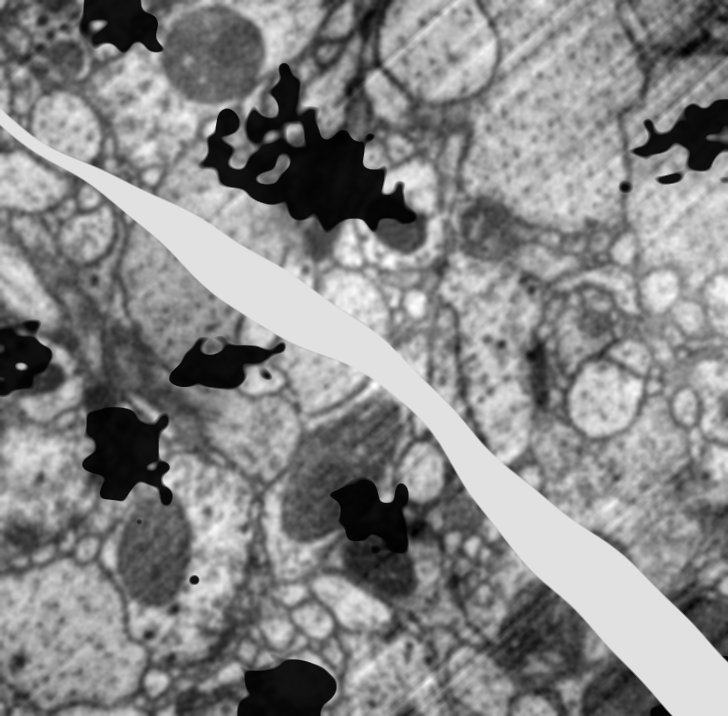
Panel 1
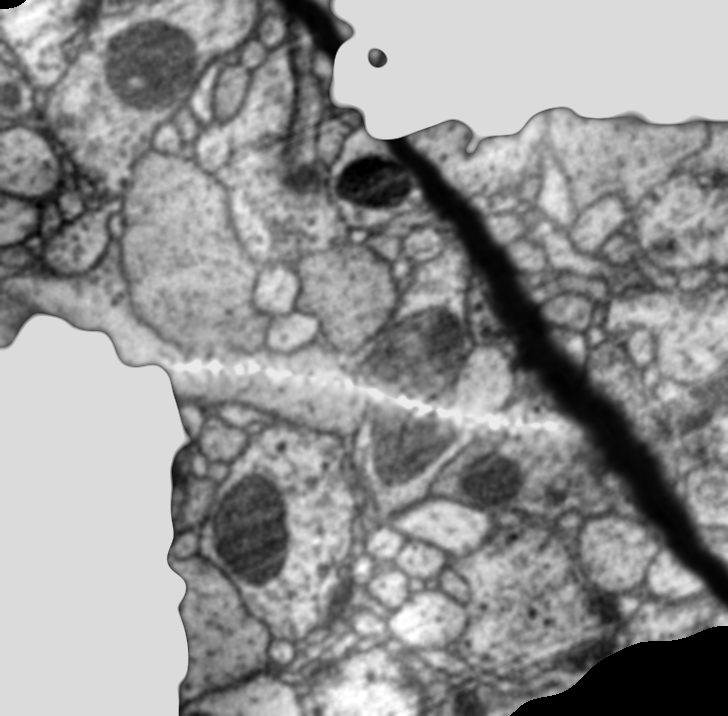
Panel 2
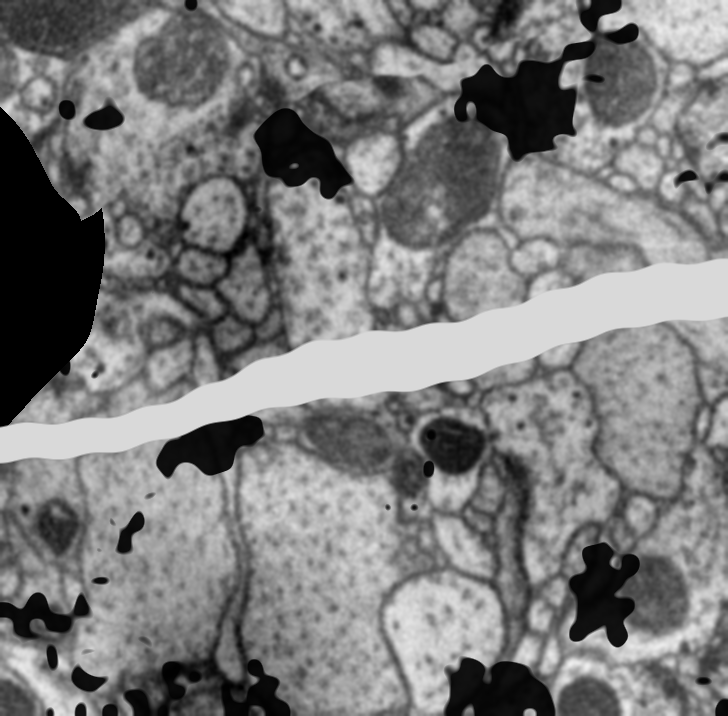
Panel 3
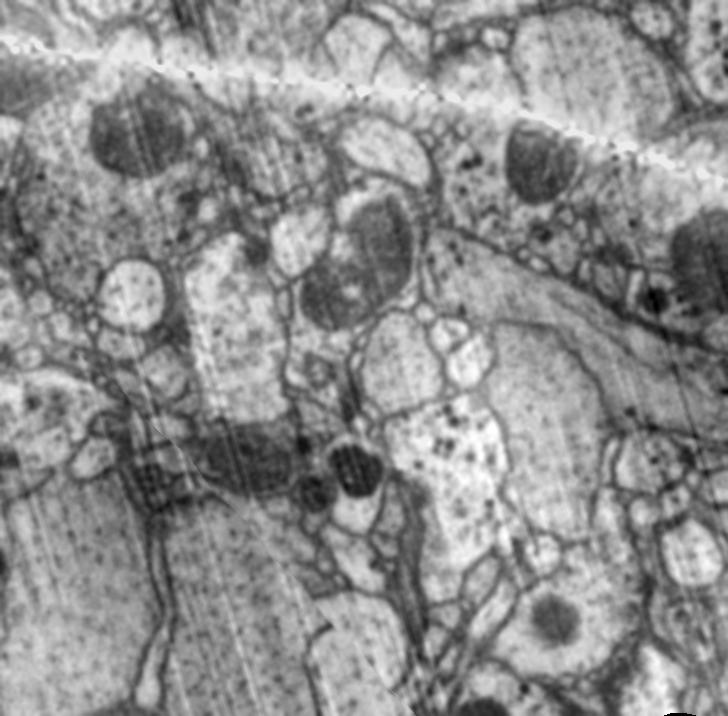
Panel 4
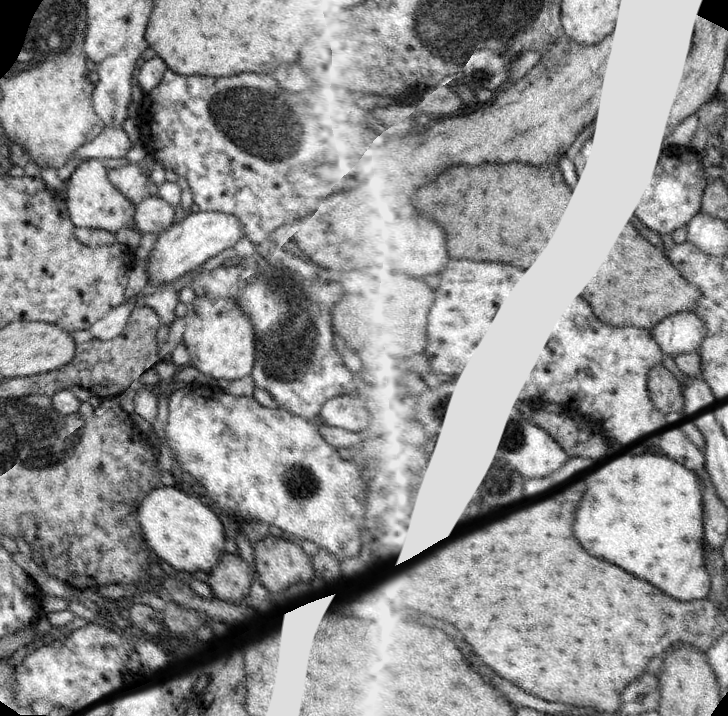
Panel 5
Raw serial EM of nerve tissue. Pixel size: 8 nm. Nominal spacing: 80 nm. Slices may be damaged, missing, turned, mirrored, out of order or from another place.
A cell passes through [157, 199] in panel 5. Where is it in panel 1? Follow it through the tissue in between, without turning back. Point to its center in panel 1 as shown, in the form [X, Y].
[311, 617]

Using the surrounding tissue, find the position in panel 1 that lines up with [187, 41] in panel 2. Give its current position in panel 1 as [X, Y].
[253, 40]

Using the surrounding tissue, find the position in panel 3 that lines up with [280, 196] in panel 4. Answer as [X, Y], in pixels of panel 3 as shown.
[359, 116]

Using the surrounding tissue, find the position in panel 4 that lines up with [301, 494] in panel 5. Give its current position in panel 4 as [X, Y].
[230, 367]

